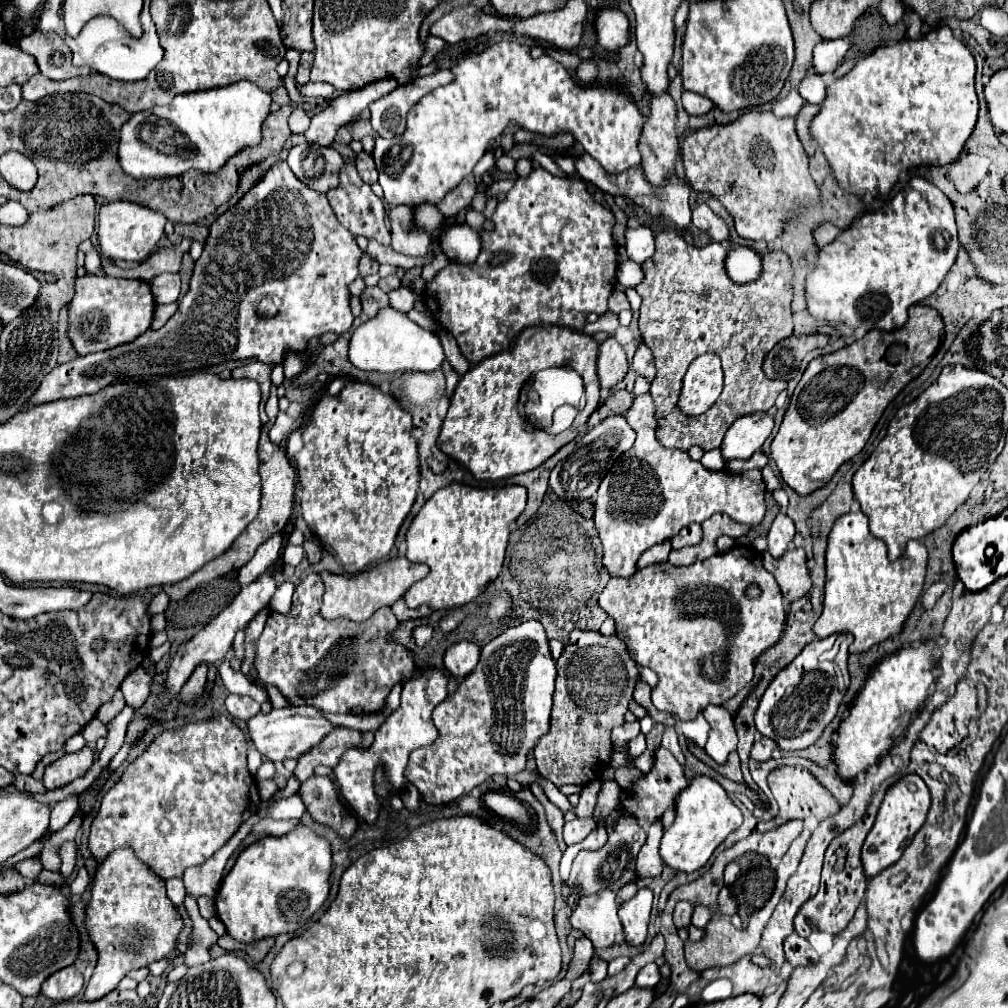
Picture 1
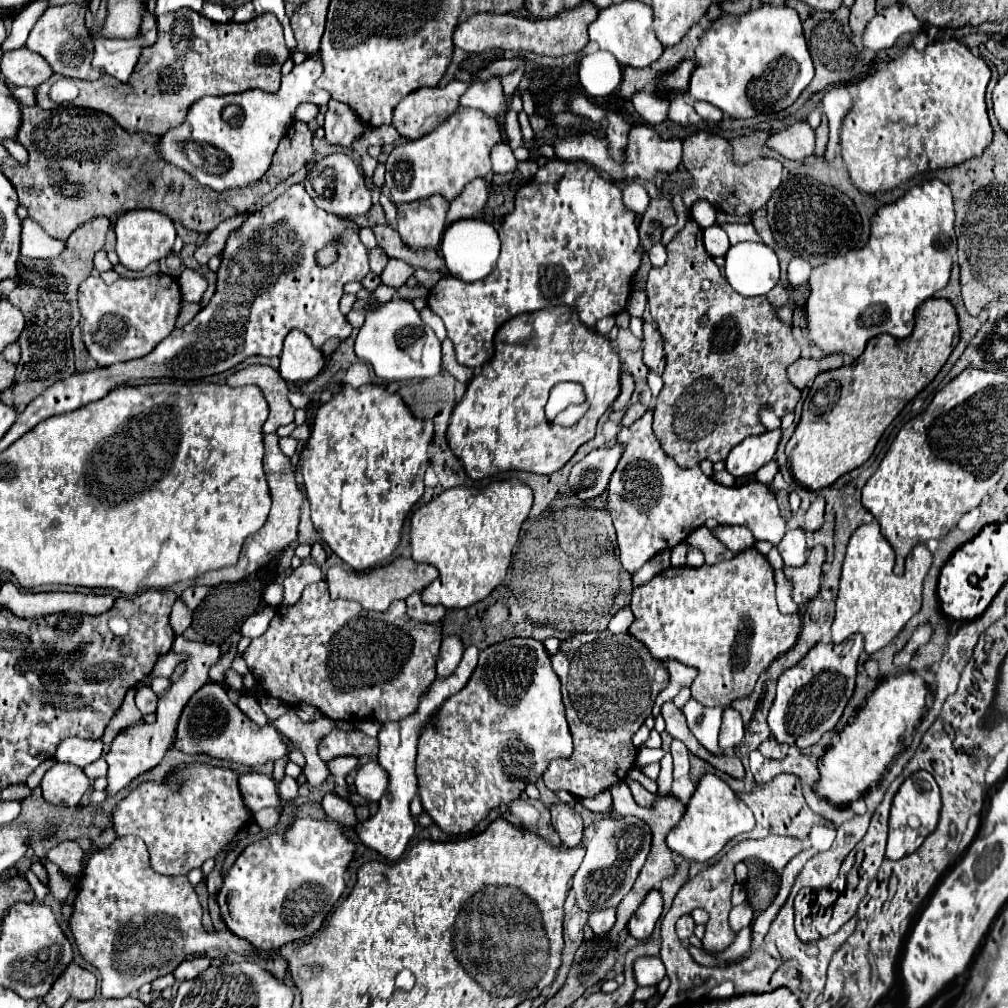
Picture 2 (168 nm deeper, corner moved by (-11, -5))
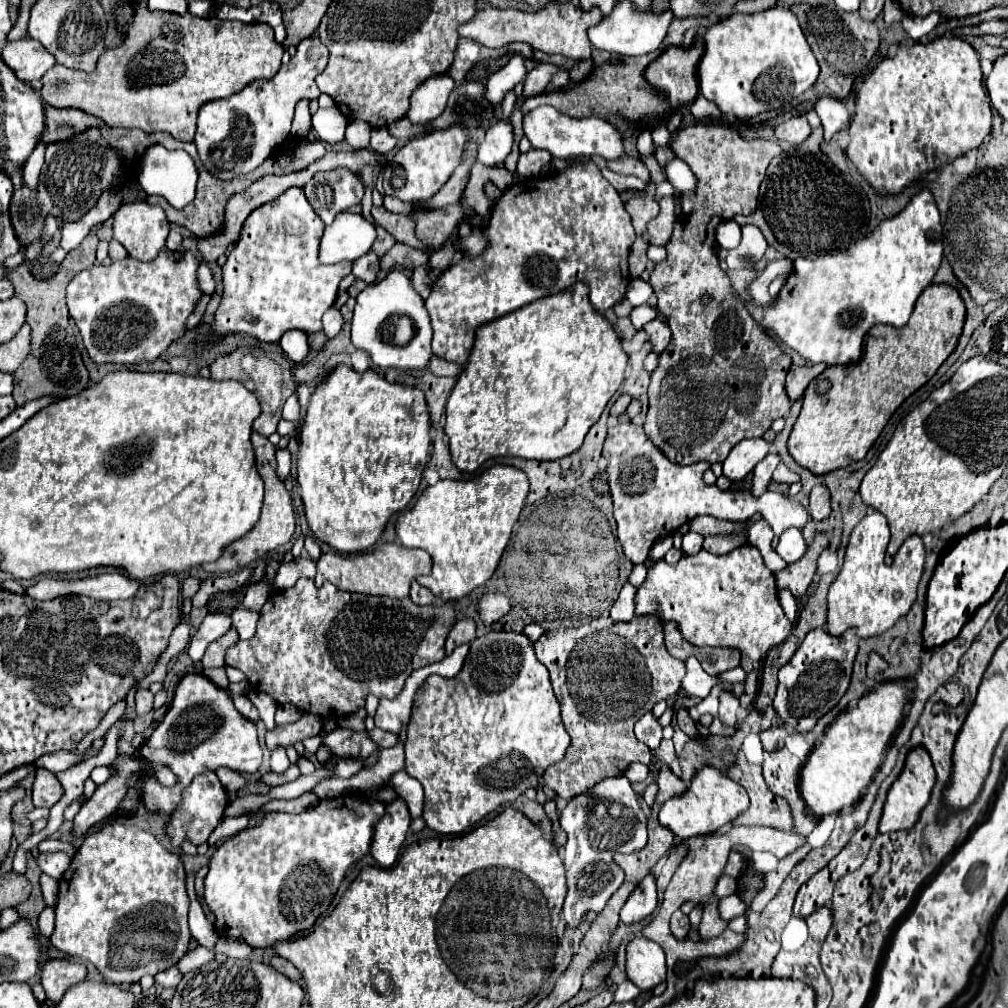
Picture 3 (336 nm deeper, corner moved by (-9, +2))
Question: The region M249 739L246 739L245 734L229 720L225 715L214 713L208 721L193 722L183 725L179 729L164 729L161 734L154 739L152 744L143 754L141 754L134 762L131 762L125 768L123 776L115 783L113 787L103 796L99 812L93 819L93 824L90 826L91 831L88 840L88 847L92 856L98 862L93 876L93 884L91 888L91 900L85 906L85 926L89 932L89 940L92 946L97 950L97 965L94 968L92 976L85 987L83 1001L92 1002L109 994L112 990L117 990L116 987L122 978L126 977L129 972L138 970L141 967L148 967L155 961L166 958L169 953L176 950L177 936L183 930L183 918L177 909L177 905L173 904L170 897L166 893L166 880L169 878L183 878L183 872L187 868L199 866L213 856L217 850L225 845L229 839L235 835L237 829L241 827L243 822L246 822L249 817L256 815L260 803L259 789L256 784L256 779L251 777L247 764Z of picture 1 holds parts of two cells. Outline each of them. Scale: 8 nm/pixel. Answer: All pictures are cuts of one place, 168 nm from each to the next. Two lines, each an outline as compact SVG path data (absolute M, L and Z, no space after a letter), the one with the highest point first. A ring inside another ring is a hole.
M214 713L212 718L208 721L193 722L185 726L183 725L176 730L167 728L161 731L161 734L158 734L149 748L136 758L134 762L127 765L124 770L125 772L122 774L123 776L121 776L119 781L103 796L99 812L95 815L95 819L93 819L92 822L93 824L90 826L91 831L88 838L88 847L90 848L92 856L95 857L98 863L101 863L110 852L114 852L117 848L131 847L131 849L135 851L136 856L149 866L150 871L153 871L156 876L161 877L164 881L169 880L169 878L183 878L183 872L185 872L187 868L204 864L210 856L213 856L217 850L235 835L237 829L241 827L243 822L246 822L249 817L256 815L260 803L262 803L259 797L259 789L255 782L256 779L251 777L248 768L246 768L248 745L249 739L246 739L242 730L225 715L220 713Z
M131 847L110 852L97 864L91 900L85 906L85 926L97 950L97 965L85 987L83 1001L92 1002L109 994L129 972L148 967L176 950L183 918L166 893L166 881L150 871Z

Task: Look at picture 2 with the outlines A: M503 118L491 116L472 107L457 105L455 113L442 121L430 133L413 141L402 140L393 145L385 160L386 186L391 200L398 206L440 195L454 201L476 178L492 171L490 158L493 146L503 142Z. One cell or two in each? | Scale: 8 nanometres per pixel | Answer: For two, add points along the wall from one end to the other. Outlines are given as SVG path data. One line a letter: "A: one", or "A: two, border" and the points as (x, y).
A: one

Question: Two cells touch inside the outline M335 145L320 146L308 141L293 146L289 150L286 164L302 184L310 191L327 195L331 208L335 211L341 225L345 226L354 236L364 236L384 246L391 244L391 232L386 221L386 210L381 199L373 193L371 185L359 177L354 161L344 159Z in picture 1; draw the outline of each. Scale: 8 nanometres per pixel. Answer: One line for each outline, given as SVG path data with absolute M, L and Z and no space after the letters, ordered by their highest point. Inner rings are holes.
M305 141L289 150L286 164L310 191L326 195L339 185L340 172L347 161L343 157L335 145L320 146Z
M347 159L340 172L340 182L337 188L329 190L326 194L331 208L335 211L341 225L345 226L354 236L364 236L384 246L391 244L391 232L386 221L386 210L381 199L373 193L371 185L366 184L359 177L354 161Z

